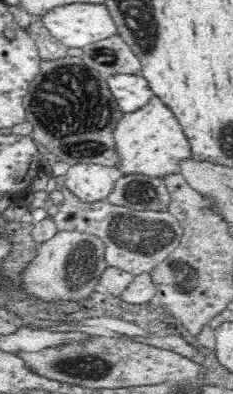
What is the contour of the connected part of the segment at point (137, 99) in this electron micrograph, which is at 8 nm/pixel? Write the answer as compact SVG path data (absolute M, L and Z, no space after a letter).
M115 74L108 77L106 82L123 113L139 110L154 96L142 75Z

